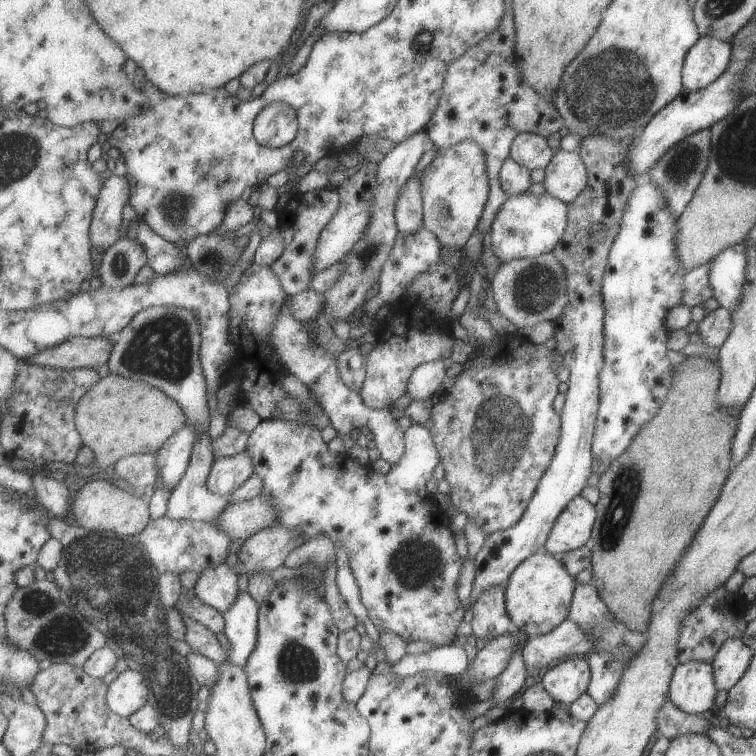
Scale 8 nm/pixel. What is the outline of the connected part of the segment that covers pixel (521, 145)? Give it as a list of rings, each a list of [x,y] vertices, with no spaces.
[[[523,133],[514,140],[510,156],[529,170],[545,170],[556,154],[556,150],[544,136]]]

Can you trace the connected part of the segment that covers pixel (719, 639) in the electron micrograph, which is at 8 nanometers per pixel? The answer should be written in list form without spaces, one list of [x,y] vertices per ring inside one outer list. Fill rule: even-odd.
[[[723,585],[708,594],[681,621],[677,641],[677,662],[710,663],[724,640],[740,638],[746,627],[743,619],[747,602],[739,592],[727,594]]]

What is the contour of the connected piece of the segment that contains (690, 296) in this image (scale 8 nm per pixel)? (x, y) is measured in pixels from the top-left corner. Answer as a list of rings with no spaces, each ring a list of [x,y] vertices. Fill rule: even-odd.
[[[708,263],[685,271],[681,288],[680,302],[689,309],[711,298],[711,287],[708,285]]]

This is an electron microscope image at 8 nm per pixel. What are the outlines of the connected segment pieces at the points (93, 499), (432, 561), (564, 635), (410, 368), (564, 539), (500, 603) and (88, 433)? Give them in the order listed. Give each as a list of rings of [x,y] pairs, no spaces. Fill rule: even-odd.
[[[107,477],[86,482],[75,492],[72,502],[72,521],[90,531],[138,538],[152,519],[148,493],[133,496]]]
[[[269,419],[266,421],[261,420],[260,423],[254,428],[248,440],[248,451],[254,460],[254,472],[259,477],[263,477],[264,496],[270,505],[279,510],[279,518],[273,526],[277,523],[285,525],[286,527],[297,529],[304,535],[305,542],[309,538],[315,538],[317,534],[326,534],[326,536],[333,542],[335,548],[344,543],[344,548],[350,553],[349,562],[353,574],[358,580],[362,601],[368,608],[369,616],[373,624],[379,630],[392,630],[400,634],[405,640],[416,644],[417,649],[429,650],[430,647],[437,648],[439,644],[451,644],[457,637],[459,625],[465,618],[465,608],[463,608],[465,601],[459,600],[457,594],[457,582],[461,576],[461,568],[463,568],[463,560],[457,552],[457,544],[455,544],[455,536],[451,532],[451,524],[449,515],[443,510],[439,509],[437,501],[433,494],[427,490],[427,482],[433,478],[435,468],[442,464],[442,456],[439,454],[434,436],[432,432],[419,423],[412,423],[406,430],[406,453],[405,456],[397,463],[392,465],[392,469],[387,473],[379,473],[371,464],[364,465],[353,456],[345,454],[333,454],[327,448],[327,442],[321,436],[321,430],[310,425],[309,423],[302,423],[301,421],[288,421],[287,419]]]
[[[566,618],[555,630],[528,640],[524,646],[529,680],[531,681],[551,660],[591,653],[595,645],[596,640],[583,627]]]
[[[443,261],[435,263],[427,272],[415,277],[400,303],[385,306],[389,310],[395,310],[390,321],[374,320],[367,350],[367,378],[361,390],[364,403],[369,408],[390,408],[397,398],[408,394],[411,375],[422,364],[451,358],[455,342],[450,323],[458,321],[453,314],[453,306],[463,285],[463,277],[457,269]]]
[[[580,495],[574,496],[552,528],[544,546],[545,552],[558,556],[585,545],[589,532],[593,530],[593,518],[596,515],[597,510],[593,505]]]
[[[506,586],[491,587],[471,606],[473,635],[475,639],[489,641],[498,636],[512,633],[515,635],[519,628],[511,620],[507,608]]]
[[[113,373],[103,377],[83,396],[76,408],[76,425],[84,444],[94,453],[92,474],[102,476],[103,468],[115,466],[119,459],[136,454],[155,453],[175,433],[188,424],[188,416],[165,391]]]

